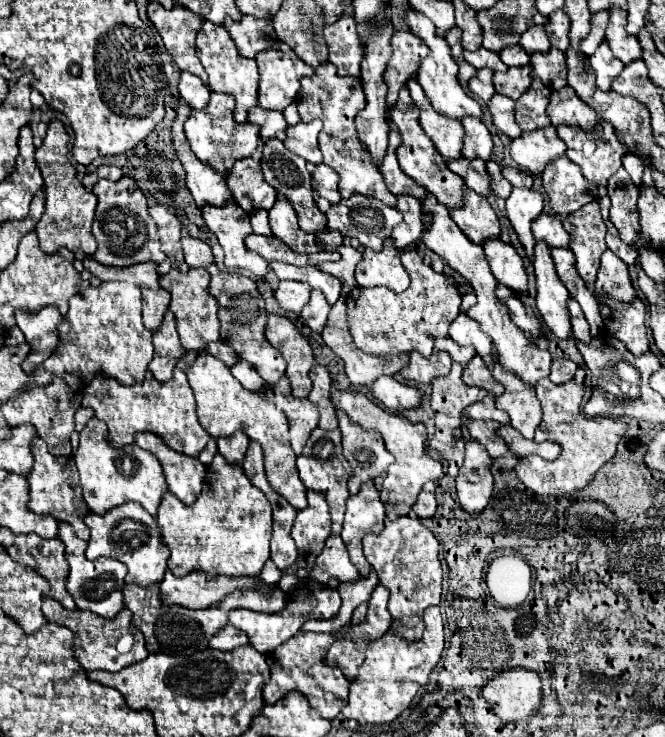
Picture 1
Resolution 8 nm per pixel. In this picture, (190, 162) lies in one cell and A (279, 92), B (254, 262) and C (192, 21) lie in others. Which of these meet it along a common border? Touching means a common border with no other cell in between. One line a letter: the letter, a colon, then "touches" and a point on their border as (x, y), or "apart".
A: apart
B: touches (218, 206)
C: apart

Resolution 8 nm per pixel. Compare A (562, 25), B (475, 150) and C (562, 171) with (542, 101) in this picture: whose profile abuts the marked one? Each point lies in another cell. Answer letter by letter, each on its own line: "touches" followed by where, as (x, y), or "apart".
A: apart
B: apart
C: apart

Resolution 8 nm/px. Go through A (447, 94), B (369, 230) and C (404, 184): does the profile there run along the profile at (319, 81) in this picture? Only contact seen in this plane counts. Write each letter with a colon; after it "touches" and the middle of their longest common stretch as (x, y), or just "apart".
A: apart
B: touches (372, 197)
C: touches (386, 185)

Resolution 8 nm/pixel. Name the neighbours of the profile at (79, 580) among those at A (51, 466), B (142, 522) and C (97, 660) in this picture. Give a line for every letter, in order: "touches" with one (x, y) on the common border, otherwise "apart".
A: touches (73, 530)
B: touches (106, 556)
C: touches (99, 614)

